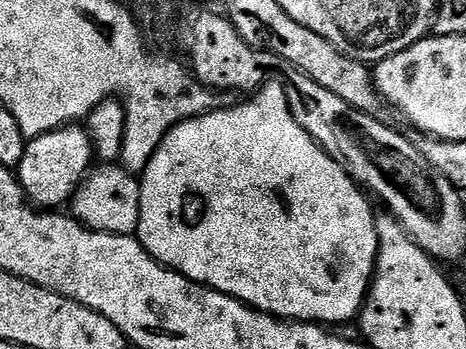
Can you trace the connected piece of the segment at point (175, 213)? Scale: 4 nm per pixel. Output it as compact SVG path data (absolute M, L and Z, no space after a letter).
M265 82L251 95L249 102L240 102L237 106L225 105L208 114L199 114L197 118L187 118L168 131L158 144L154 156L146 164L144 173L139 175L140 211L135 237L139 238L144 250L156 262L167 266L189 278L200 286L222 292L236 298L256 310L272 314L290 322L311 322L313 324L332 324L328 322L348 322L359 315L368 297L368 288L372 285L372 274L376 271L378 256L378 232L376 214L368 201L369 195L332 159L326 151L308 135L306 128L294 120L286 92L280 82Z

